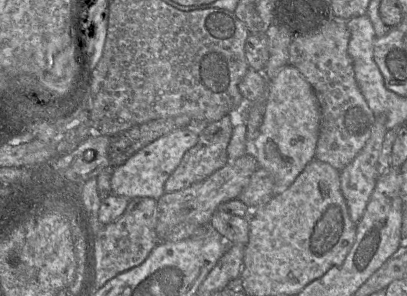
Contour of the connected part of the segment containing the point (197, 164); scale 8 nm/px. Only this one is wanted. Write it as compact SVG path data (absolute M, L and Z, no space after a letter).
M229 114L205 125L197 144L183 156L180 164L164 184L165 193L176 192L200 182L229 161L227 147L233 125Z

